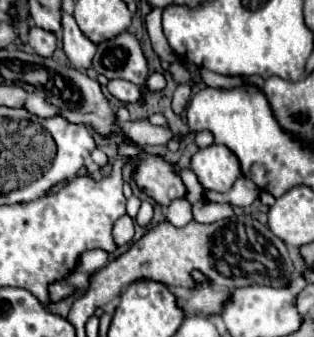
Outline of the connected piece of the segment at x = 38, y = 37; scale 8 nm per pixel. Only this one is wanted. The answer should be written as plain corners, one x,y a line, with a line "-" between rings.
31,27
29,29
29,45
33,51
41,57
51,57
57,45
57,37
51,31
43,31
41,27

